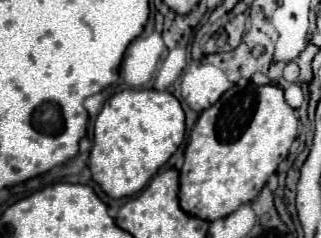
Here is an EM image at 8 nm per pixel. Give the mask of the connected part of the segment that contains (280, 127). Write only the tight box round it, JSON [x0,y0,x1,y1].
[179,86,297,222]

